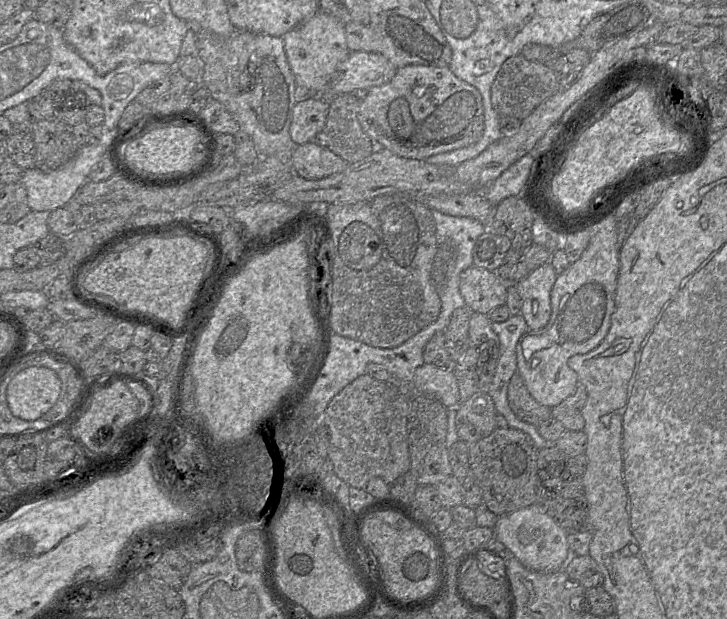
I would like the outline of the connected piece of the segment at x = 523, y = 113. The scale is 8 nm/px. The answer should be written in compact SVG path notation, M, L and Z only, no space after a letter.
M518 54L508 58L498 71L491 87L491 102L499 116L511 116L522 121L559 90L559 76L549 65L527 60Z

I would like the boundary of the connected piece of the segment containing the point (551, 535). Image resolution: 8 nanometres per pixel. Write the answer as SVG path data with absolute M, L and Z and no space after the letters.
M538 504L498 516L494 535L506 546L510 555L518 559L526 568L536 572L555 572L562 569L568 551L568 534Z

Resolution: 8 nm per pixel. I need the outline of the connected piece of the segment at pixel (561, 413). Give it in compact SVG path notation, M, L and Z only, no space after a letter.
M579 384L574 395L552 408L552 417L561 422L566 431L583 431L585 420L582 410L586 400L586 388L584 385Z

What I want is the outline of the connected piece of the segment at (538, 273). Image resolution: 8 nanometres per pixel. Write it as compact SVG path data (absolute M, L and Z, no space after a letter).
M549 261L515 283L522 300L521 315L529 329L539 330L548 324L552 314L551 291L556 279Z

